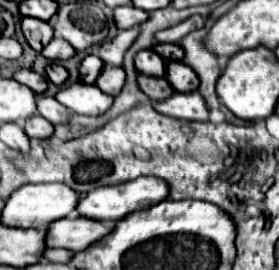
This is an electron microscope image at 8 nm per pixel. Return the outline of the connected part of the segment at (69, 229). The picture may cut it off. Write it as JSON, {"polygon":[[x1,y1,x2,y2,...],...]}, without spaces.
{"polygon":[[65,216,47,226,45,244,47,248,65,248,71,252,85,250,95,240,109,234,109,224,95,222,83,216]]}

